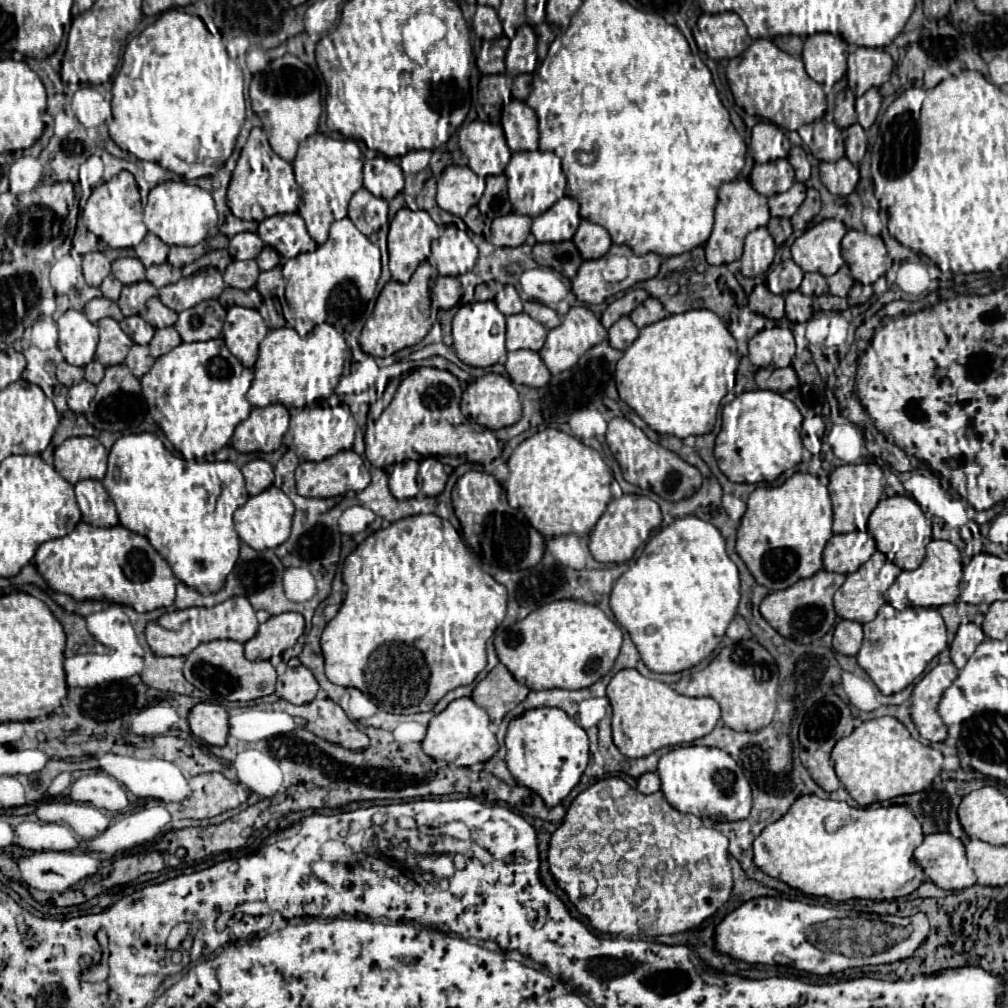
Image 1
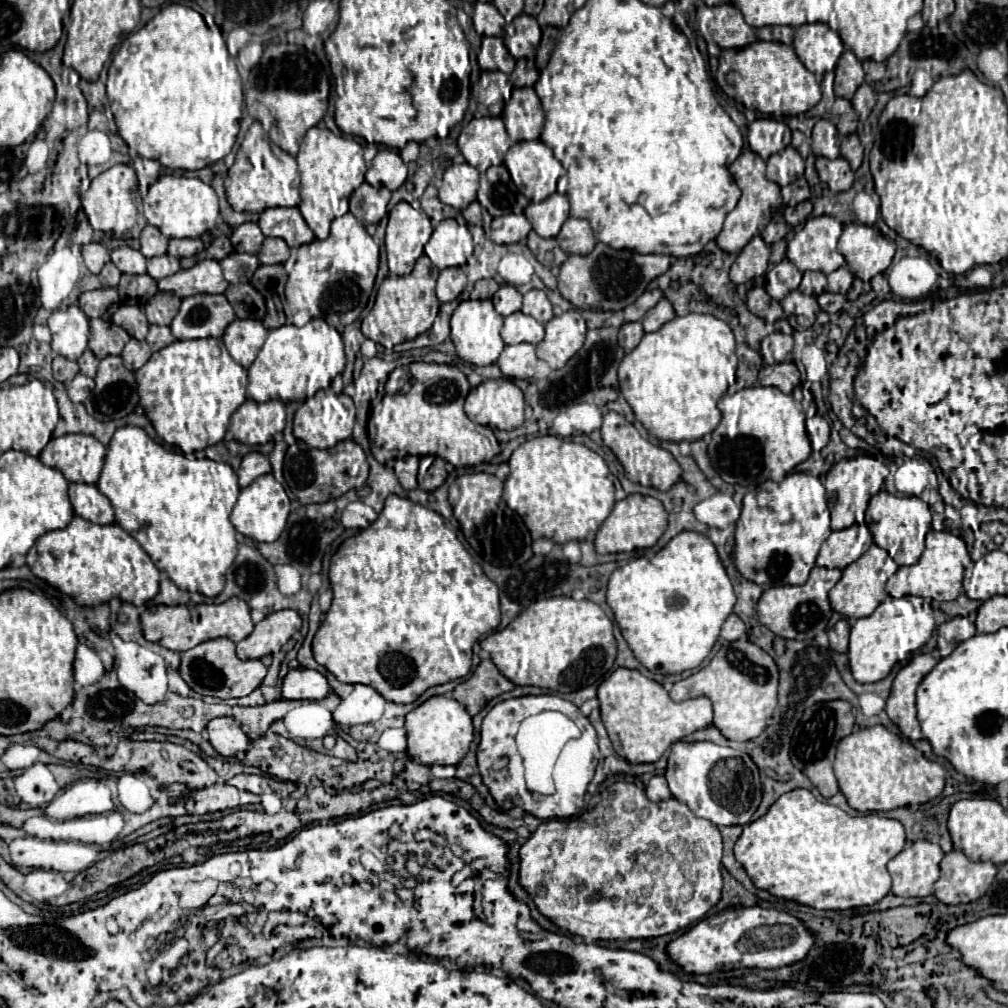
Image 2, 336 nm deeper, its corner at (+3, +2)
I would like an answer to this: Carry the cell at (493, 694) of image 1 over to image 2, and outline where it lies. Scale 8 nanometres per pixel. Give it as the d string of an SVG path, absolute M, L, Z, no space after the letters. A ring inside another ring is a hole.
M484 658L472 676L454 688L452 698L460 702L470 716L474 716L486 706L486 702L504 692L510 692L512 688L514 684L498 672L494 662L490 658Z

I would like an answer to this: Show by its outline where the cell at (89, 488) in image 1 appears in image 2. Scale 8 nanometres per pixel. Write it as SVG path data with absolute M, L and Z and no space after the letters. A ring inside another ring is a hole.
M70 484L70 502L74 512L94 524L112 524L114 510L110 500L94 484Z

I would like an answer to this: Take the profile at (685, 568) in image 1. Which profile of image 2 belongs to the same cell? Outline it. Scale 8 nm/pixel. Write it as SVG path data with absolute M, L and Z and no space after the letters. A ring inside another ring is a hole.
M682 532L652 558L642 556L622 568L616 568L608 580L606 601L634 656L652 674L680 674L684 670L698 668L710 654L724 620L732 614L736 594L714 544L698 532Z

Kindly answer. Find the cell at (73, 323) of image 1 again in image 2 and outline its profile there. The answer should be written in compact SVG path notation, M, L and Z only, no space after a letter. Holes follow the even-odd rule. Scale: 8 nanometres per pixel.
M78 306L54 310L48 318L48 328L52 332L52 350L56 354L68 360L78 360L88 348L89 318Z

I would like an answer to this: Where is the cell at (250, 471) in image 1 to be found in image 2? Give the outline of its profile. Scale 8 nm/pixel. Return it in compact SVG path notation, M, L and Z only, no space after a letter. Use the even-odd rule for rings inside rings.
M250 452L242 458L242 464L240 464L240 470L238 470L238 484L242 488L246 488L248 484L252 484L258 476L262 474L268 474L272 470L270 462L268 462L268 456L260 454L260 452Z

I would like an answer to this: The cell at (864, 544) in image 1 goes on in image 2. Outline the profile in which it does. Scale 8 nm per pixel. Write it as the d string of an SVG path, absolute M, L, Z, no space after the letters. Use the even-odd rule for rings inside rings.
M852 524L850 528L832 532L822 544L816 564L824 568L844 570L858 560L872 546L872 534L864 524Z

